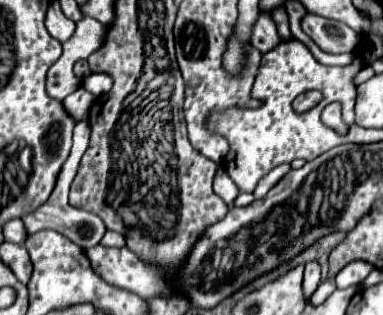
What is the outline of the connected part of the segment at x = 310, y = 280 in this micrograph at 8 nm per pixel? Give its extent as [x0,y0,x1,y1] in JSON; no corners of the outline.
[304,260,320,298]

